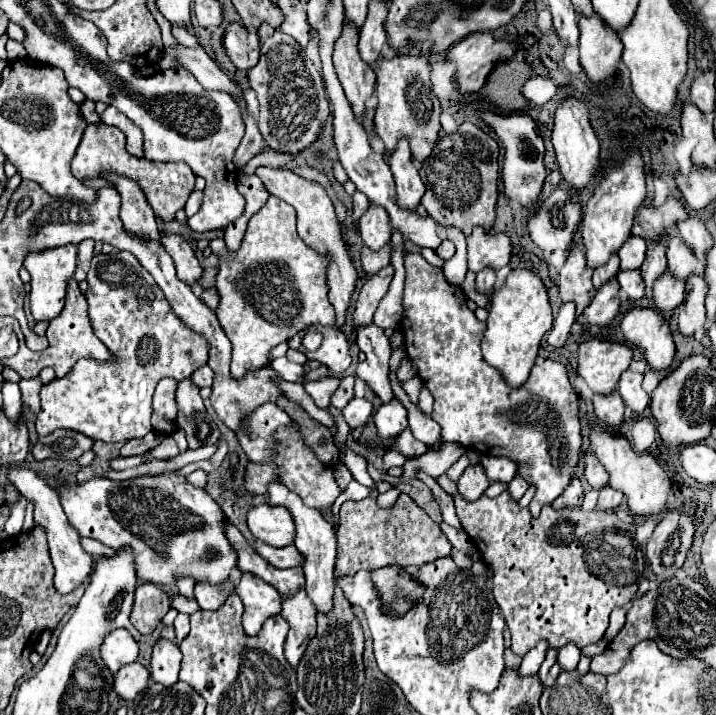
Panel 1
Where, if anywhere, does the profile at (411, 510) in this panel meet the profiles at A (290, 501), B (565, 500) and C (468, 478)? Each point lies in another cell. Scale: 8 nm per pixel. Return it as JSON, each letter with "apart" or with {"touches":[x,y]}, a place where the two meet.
{"A":{"touches":[336,552]},"B":"apart","C":"apart"}

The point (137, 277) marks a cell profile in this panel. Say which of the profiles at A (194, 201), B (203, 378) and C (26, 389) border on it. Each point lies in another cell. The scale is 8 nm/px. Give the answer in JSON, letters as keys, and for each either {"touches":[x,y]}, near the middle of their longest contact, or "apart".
{"A":"apart","B":{"touches":[197,369]},"C":{"touches":[40,399]}}

